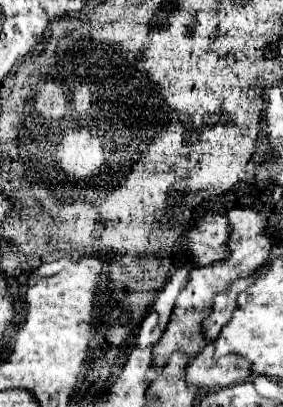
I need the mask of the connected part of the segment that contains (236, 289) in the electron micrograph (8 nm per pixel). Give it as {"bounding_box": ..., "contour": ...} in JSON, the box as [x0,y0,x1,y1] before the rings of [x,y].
{"bounding_box":[204,276,254,340],"contour":[[[252,276],[248,278],[240,278],[238,282],[234,282],[234,286],[222,294],[216,296],[214,300],[214,312],[204,320],[204,332],[208,334],[210,340],[214,340],[220,332],[220,328],[232,318],[232,312],[236,310],[236,296],[246,290],[246,286],[250,286],[250,282],[254,282]]]}

